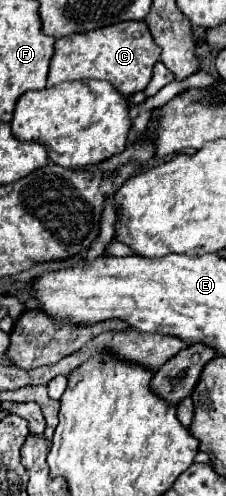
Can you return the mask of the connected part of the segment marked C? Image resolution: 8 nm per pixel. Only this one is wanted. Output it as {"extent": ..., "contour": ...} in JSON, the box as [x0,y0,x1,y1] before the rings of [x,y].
{"extent":[48,22,160,98],"contour":[[[118,22],[92,30],[86,34],[64,36],[54,44],[54,56],[50,60],[48,86],[62,84],[66,80],[108,80],[124,98],[140,92],[148,86],[152,68],[160,60],[160,46],[154,42],[146,22]]]}

